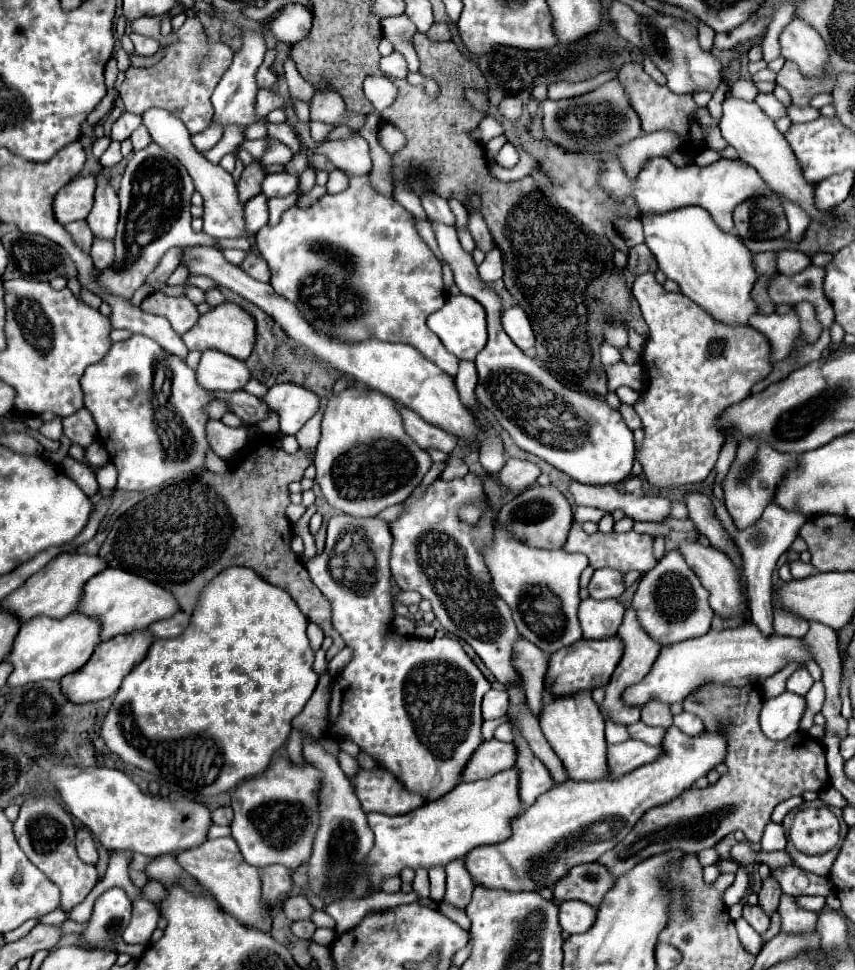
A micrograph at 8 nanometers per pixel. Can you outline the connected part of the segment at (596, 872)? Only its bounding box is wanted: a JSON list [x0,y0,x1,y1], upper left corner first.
[554,861,616,907]

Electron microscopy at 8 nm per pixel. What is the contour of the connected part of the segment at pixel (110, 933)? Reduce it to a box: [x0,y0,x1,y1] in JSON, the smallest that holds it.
[80,887,132,947]

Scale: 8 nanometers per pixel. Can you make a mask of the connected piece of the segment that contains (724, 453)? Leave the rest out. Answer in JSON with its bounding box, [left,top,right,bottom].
[716,439,737,484]

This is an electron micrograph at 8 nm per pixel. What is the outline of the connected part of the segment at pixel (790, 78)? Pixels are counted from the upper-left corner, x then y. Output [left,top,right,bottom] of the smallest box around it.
[776,61,834,107]

